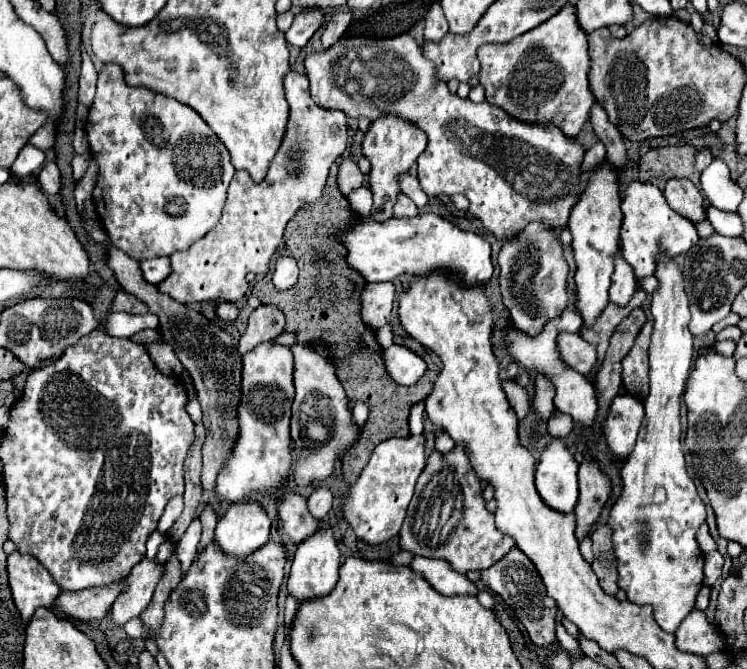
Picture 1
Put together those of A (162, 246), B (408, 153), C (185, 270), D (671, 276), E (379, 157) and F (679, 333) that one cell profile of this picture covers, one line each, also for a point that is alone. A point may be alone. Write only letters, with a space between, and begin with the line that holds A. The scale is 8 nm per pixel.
A
B E
C
D F

